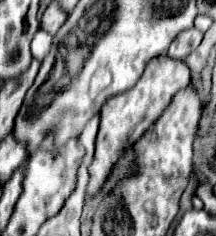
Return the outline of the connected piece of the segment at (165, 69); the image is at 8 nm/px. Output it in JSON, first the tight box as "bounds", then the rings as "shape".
{"bounds":[86,54,190,196],"shape":[[[162,54],[148,62],[144,74],[140,76],[140,80],[136,82],[136,86],[132,90],[116,94],[104,102],[102,112],[100,112],[96,154],[94,154],[94,162],[90,164],[90,184],[88,184],[86,196],[94,194],[102,186],[102,182],[106,180],[120,150],[134,144],[148,130],[148,126],[162,114],[162,110],[168,106],[170,98],[180,88],[184,88],[188,82],[190,82],[190,70],[188,70],[186,62],[174,62],[174,58],[166,58],[166,54]]]}

